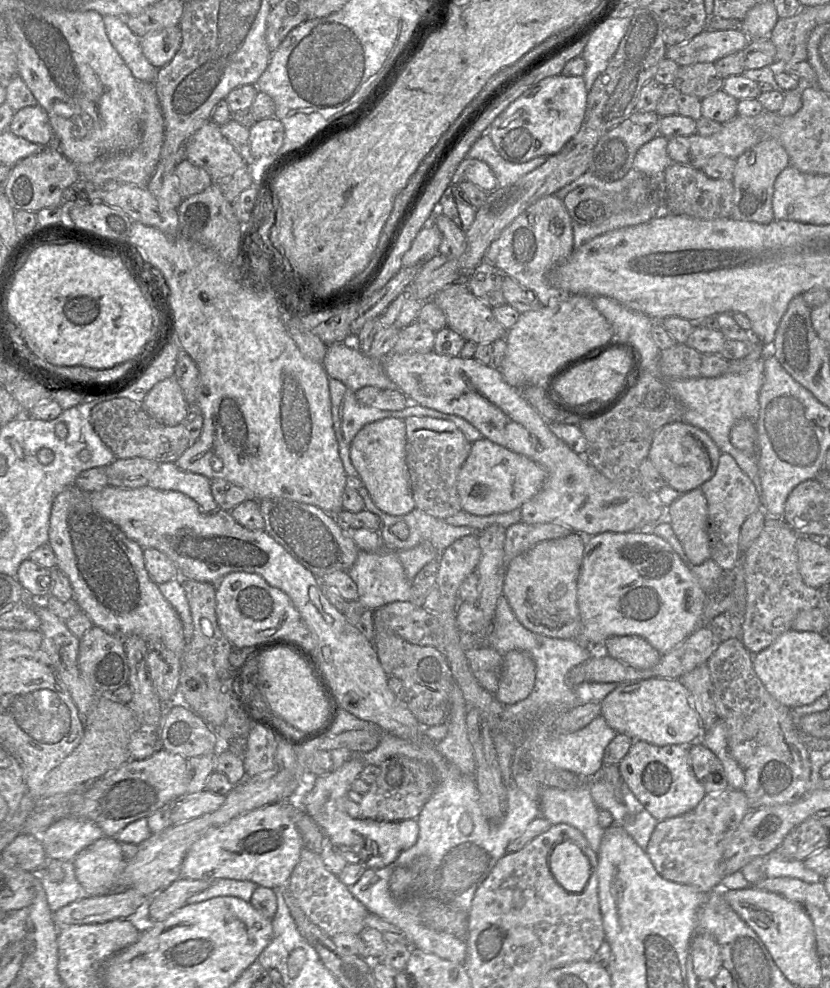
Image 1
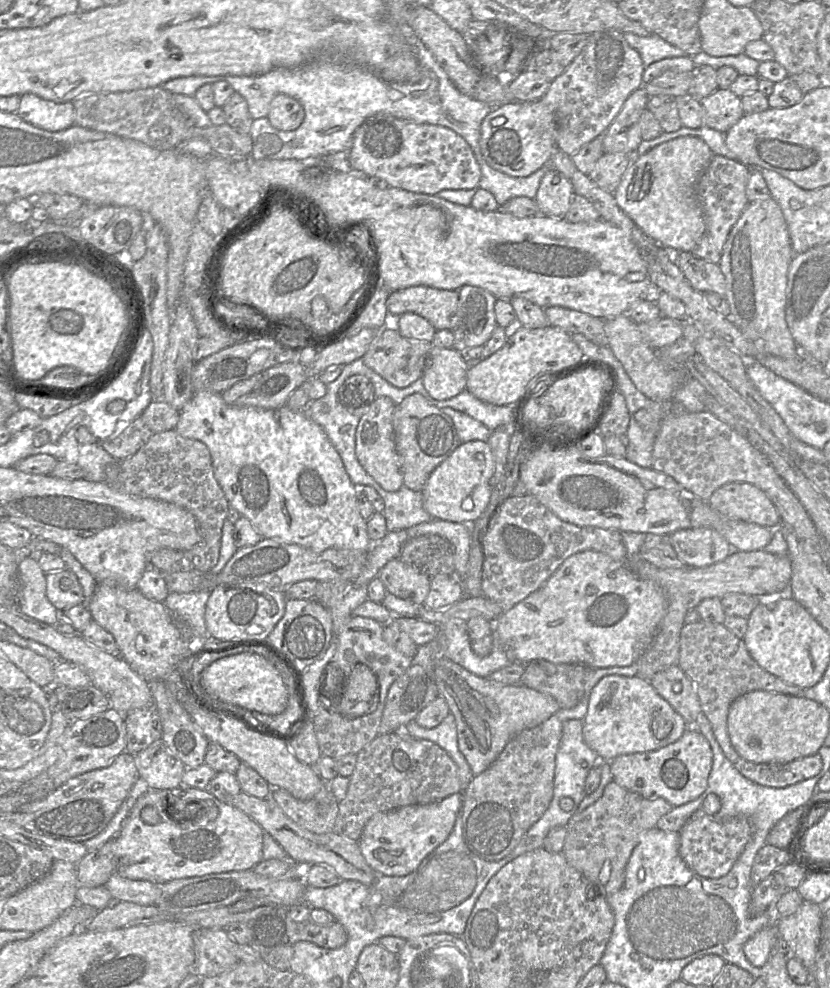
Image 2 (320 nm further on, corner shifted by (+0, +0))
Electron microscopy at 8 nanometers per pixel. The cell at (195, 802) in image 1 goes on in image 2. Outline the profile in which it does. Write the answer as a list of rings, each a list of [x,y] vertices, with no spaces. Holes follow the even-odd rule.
[[[240,792],[231,799],[231,803],[229,804],[244,812],[257,822],[265,833],[271,835],[283,848],[291,862],[326,865],[341,880],[355,880],[363,884],[371,884],[377,876],[363,857],[358,842],[350,841],[335,832],[316,834],[299,826],[288,818],[270,797],[256,798]]]

